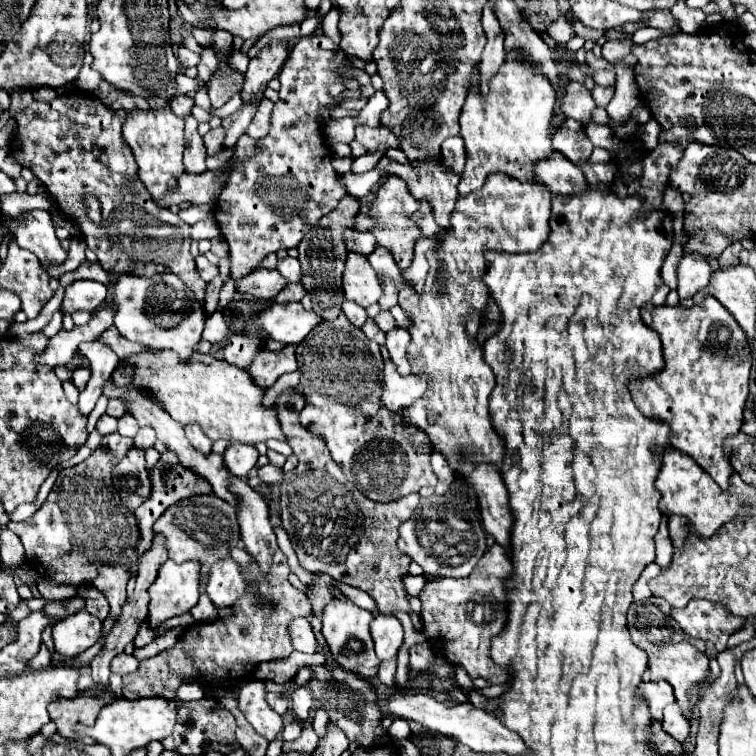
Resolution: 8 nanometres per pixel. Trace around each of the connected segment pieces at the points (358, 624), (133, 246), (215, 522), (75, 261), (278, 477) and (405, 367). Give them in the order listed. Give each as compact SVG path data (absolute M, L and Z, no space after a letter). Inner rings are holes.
M333 600L323 610L323 636L327 640L331 656L337 660L337 664L349 672L357 672L369 680L377 678L379 660L373 652L373 640L369 634L369 624L373 620L373 614L355 606L353 602L345 600Z
M73 92L73 94L63 94L57 96L53 102L43 104L43 102L33 102L23 114L19 114L17 120L17 134L13 138L13 142L9 144L11 156L25 168L29 168L39 182L43 184L43 188L55 198L57 208L61 214L65 216L73 216L75 222L79 224L79 230L89 246L89 250L93 250L101 262L101 266L109 272L109 274L135 274L135 276L155 276L161 272L171 272L175 276L179 276L185 286L195 292L197 300L203 304L203 288L205 282L199 278L199 272L195 268L193 256L189 254L189 246L191 246L191 226L185 224L177 214L171 214L167 208L159 208L151 194L147 192L147 188L143 188L143 184L139 184L139 178L135 176L137 168L133 162L131 152L127 152L127 144L123 144L123 136L121 136L121 126L127 118L125 110L111 110L109 106L105 106L97 96L93 96L91 92ZM119 152L123 154L127 166L121 172L115 172L111 168L111 156ZM83 194L93 194L101 204L101 224L97 226L89 216L89 208L81 198Z
M211 494L191 496L187 500L179 500L179 504L169 506L167 512L163 512L163 516L155 522L153 532L163 532L167 536L167 550L171 560L195 560L201 564L201 592L205 592L205 586L209 582L211 566L219 560L231 558L231 548L235 548L241 540L235 508ZM209 546L213 546L213 550Z
M77 238L77 242L71 242L71 248L69 248L69 258L65 264L61 264L59 268L51 268L51 276L63 276L67 272L73 272L77 270L83 262L85 262L85 244L83 244L83 238Z
M267 464L267 466L261 466L259 470L257 470L257 476L265 482L265 484L281 484L281 480L283 480L283 472L281 472L281 468L275 468L275 466L271 466L271 464Z
M395 328L391 332L387 332L387 350L391 354L391 360L397 364L401 374L411 374L411 364L407 360L407 346L411 342L411 336L407 330L403 328Z

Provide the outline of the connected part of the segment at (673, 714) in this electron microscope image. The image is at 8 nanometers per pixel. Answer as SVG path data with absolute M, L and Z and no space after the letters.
M669 704L665 708L665 718L663 718L663 728L679 742L683 742L689 734L689 720L679 712L677 704Z

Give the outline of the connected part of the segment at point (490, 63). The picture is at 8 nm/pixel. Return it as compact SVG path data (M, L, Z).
M487 2L487 6L483 8L481 22L483 22L483 30L487 34L487 46L485 46L483 58L479 62L479 72L481 72L479 92L481 92L481 96L485 96L489 92L489 80L505 64L505 50L503 50L503 30L499 28L499 22L495 20L493 4Z

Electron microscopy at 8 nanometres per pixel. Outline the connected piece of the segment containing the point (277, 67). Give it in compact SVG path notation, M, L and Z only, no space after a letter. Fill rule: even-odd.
M269 42L263 50L249 62L249 70L245 74L245 86L241 92L243 104L255 102L261 86L279 76L283 64L287 60L287 42Z

